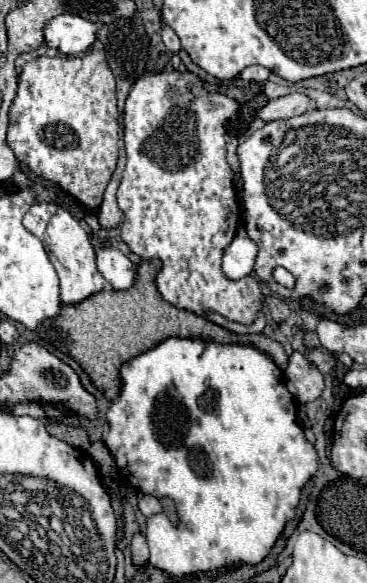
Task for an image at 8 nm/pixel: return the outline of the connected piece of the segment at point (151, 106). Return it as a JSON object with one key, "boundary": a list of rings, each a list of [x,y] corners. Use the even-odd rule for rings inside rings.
{"boundary":[[[160,72],[156,78],[144,74],[144,78],[134,84],[124,106],[126,168],[118,188],[118,208],[124,212],[120,236],[140,258],[158,258],[162,262],[156,274],[156,288],[166,302],[200,316],[204,310],[212,310],[228,320],[252,324],[256,312],[262,308],[258,280],[253,274],[244,280],[228,280],[222,272],[224,248],[228,248],[236,236],[240,214],[232,186],[232,170],[226,164],[224,142],[224,122],[234,116],[236,110],[236,100],[206,92],[202,80],[192,72]]]}

